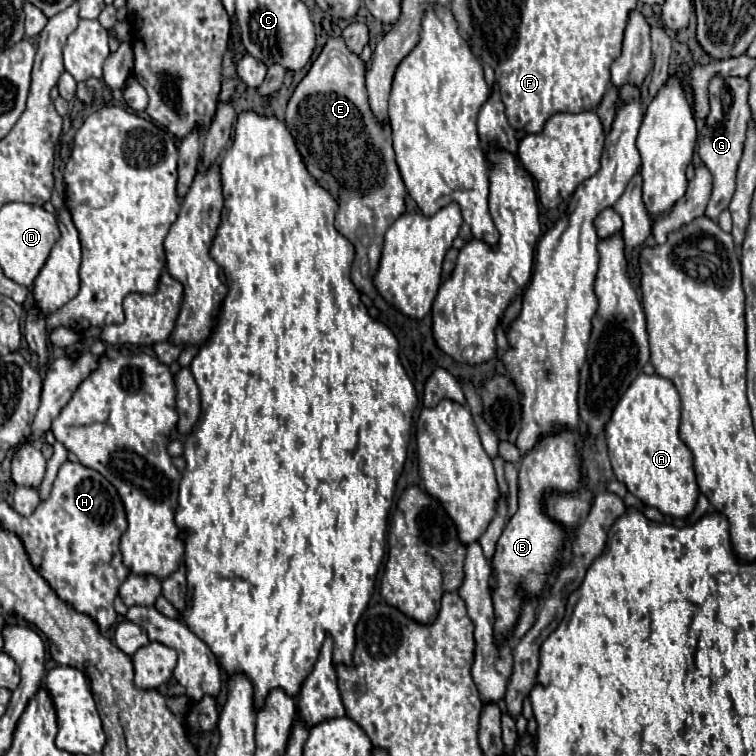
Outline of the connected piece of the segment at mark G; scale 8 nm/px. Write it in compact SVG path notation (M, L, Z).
M714 75L708 85L710 113L706 117L706 125L704 125L700 141L698 141L698 153L704 161L704 165L714 175L712 197L706 207L706 215L710 219L718 219L720 211L728 207L728 203L734 195L734 189L736 189L736 169L738 169L738 161L742 157L742 141L746 139L746 125L752 117L750 105L748 105L748 91L750 91L750 83L746 77Z

